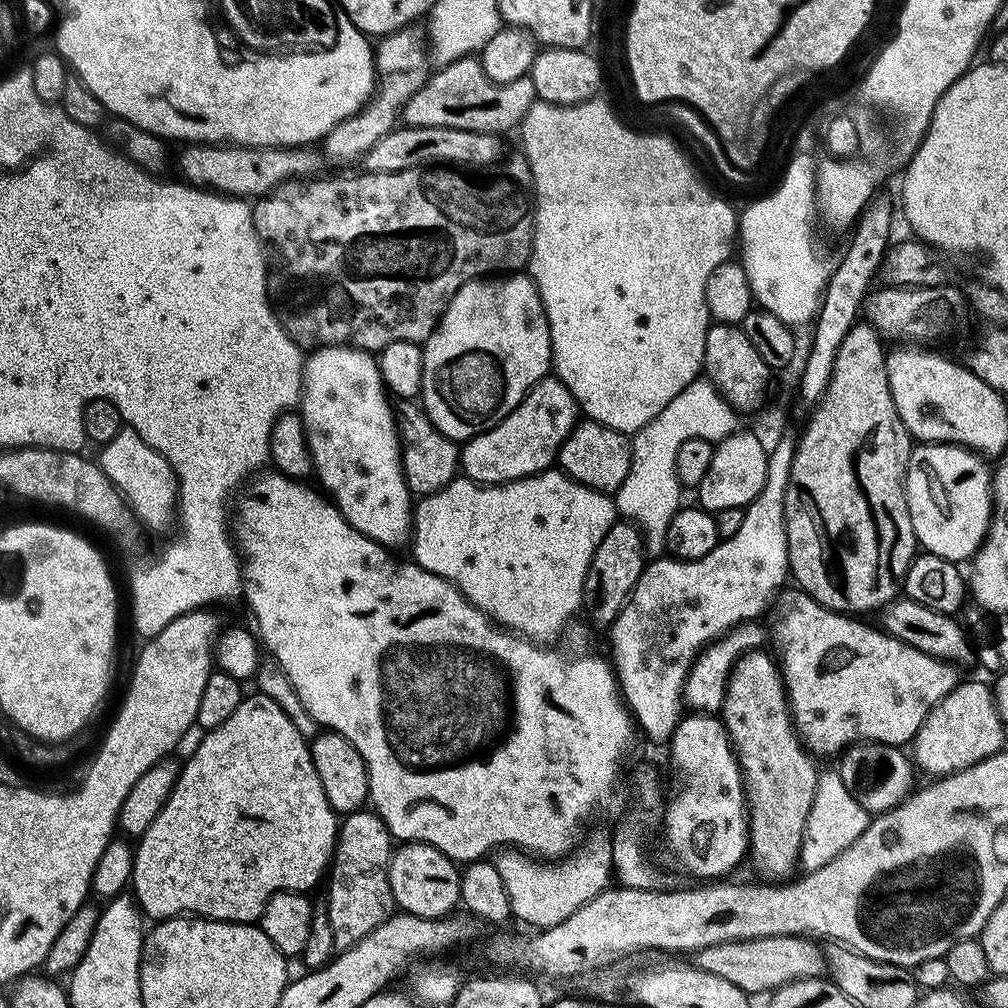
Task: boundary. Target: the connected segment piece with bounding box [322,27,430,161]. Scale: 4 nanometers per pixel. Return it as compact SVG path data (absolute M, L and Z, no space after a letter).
M405 27L398 32L383 37L375 45L376 75L383 79L379 81L378 91L373 95L367 106L361 108L355 116L346 118L338 126L334 126L332 131L324 137L322 152L329 161L356 159L356 161L359 161L367 156L368 151L385 134L397 127L398 117L401 115L404 105L428 79L430 75L430 56L426 51L426 44L421 33L419 36L418 33L412 31L411 27Z

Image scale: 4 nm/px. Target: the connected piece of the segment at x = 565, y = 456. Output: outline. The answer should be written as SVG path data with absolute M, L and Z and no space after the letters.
M581 419L564 439L558 453L558 468L572 480L599 492L615 494L632 469L632 441L625 433L596 420Z

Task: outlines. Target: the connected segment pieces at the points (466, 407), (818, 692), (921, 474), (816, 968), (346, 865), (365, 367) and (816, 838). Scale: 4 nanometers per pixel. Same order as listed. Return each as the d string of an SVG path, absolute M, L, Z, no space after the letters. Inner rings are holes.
M504 274L499 278L468 280L452 295L436 331L422 345L422 382L419 399L430 422L446 438L463 442L502 422L524 400L527 392L552 368L550 326L528 274Z
M799 587L790 588L781 591L771 605L770 644L776 647L780 675L784 678L788 706L792 709L792 723L805 748L816 758L836 758L849 744L907 745L916 736L930 709L956 687L957 669L947 660L914 650L914 646L889 636L879 627L863 624L860 621L863 619L822 607Z
M917 443L908 459L904 489L917 545L953 562L971 561L992 521L992 477L985 457L955 444Z
M803 935L731 940L725 944L700 949L695 953L694 964L704 972L718 974L718 978L726 978L726 982L734 982L734 986L738 986L744 992L768 994L789 981L800 977L819 977L825 971L825 957L811 943L815 944Z
M372 810L349 812L336 834L336 850L330 860L328 905L330 926L336 934L336 947L353 948L363 936L369 936L394 912L388 881L388 863L394 851L394 837L384 819ZM332 876L332 881L331 880Z
M330 344L309 351L302 367L304 383L300 394L298 413L304 420L305 438L308 442L309 454L312 457L315 478L317 477L324 483L325 489L323 488L323 491L330 494L336 509L343 514L346 522L350 522L350 526L354 526L354 530L358 530L374 542L383 544L389 550L396 550L399 544L407 545L414 527L414 493L408 489L404 468L400 465L400 433L396 430L396 413L393 401L384 387L384 379L380 373L377 357L371 352L365 352L363 348L350 348L346 344Z
M821 771L816 777L816 793L814 806L810 806L810 817L804 831L803 845L800 847L801 865L808 870L820 869L826 866L842 850L846 850L854 841L863 834L870 823L870 814L846 790L839 771Z

